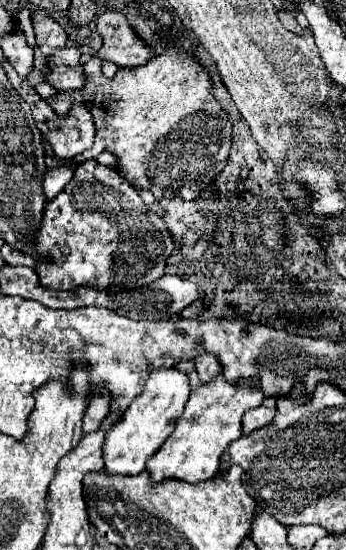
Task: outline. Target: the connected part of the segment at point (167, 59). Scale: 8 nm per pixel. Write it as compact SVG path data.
M169 49L163 55L149 59L145 65L119 67L113 79L107 79L103 75L97 57L93 57L83 69L85 85L81 89L61 91L53 97L47 97L47 103L61 119L67 117L69 109L75 103L87 107L93 117L95 143L85 153L73 157L73 165L97 159L103 151L109 151L115 157L115 171L135 189L147 189L155 195L155 199L183 197L185 201L199 197L199 193L205 191L211 181L223 171L231 147L231 121L221 105L213 99L209 73L195 61L193 55L185 55L183 49Z

